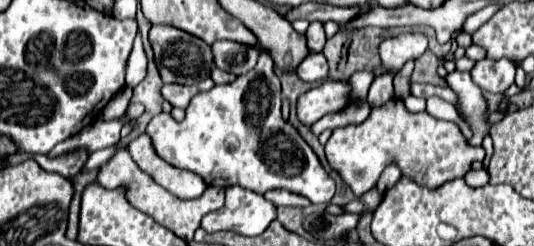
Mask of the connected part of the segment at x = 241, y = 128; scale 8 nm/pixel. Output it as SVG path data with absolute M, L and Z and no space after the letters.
M260 53L258 63L252 71L238 75L228 85L214 85L206 93L198 93L190 101L182 123L176 123L172 115L160 113L148 123L146 135L150 135L154 151L160 159L164 159L172 167L196 173L198 177L204 179L206 185L216 185L216 187L242 185L260 195L264 195L270 189L288 189L296 195L310 199L314 205L330 203L336 191L334 179L324 171L316 153L300 137L296 127L282 119L280 107L282 107L280 79L274 73L272 57L268 53Z

